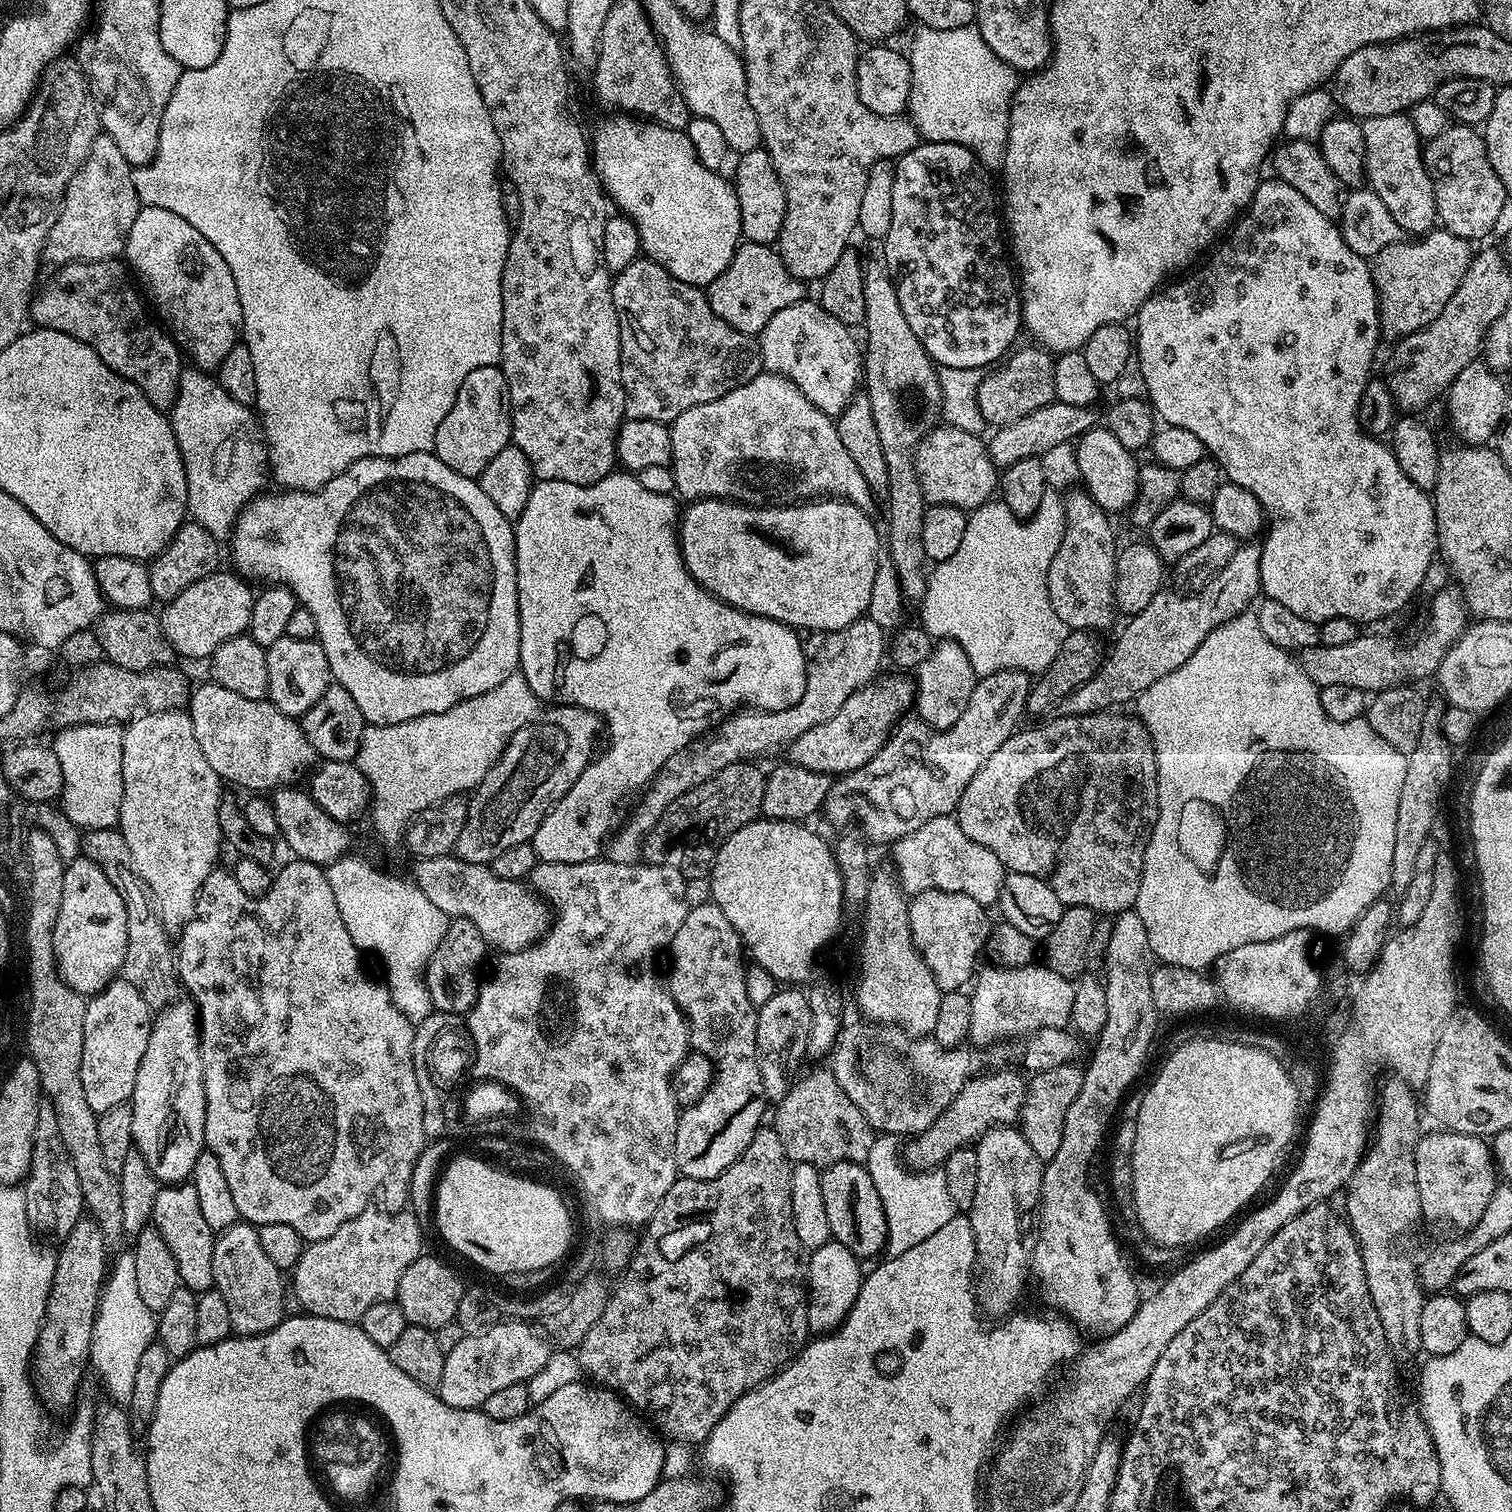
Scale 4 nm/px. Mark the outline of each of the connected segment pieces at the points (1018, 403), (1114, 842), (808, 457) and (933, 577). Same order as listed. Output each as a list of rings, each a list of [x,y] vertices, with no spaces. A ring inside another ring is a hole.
[[[1040,346],[1031,347],[1024,348],[1021,352],[1013,351],[999,367],[992,370],[997,370],[997,372],[989,371],[978,386],[978,410],[981,411],[982,418],[989,425],[1009,424],[1018,418],[1034,414],[1034,410],[1044,408],[1056,400],[1056,391],[1054,390],[1056,362],[1053,353]]]
[[[1109,710],[1095,712],[1089,716],[1057,715],[1056,720],[1045,719],[1040,722],[1045,724],[1040,724],[1037,728],[1025,727],[1023,730],[1013,732],[1010,738],[1006,738],[1006,742],[1002,742],[1002,746],[998,746],[998,750],[994,750],[994,754],[990,754],[990,758],[986,758],[986,766],[982,766],[978,774],[970,778],[970,786],[966,786],[954,813],[954,818],[958,826],[962,826],[966,838],[998,854],[998,862],[1002,862],[1008,872],[1030,874],[1034,878],[1045,880],[1065,906],[1089,908],[1091,912],[1097,914],[1103,912],[1119,914],[1135,905],[1142,882],[1146,846],[1150,842],[1150,834],[1158,818],[1158,766],[1150,734],[1145,730],[1144,723],[1135,715],[1115,716],[1116,714],[1115,711]]]
[[[767,370],[761,371],[760,375],[755,376],[750,382],[746,382],[729,392],[723,392],[717,400],[711,400],[686,410],[686,414],[682,414],[677,420],[672,421],[670,431],[672,434],[672,462],[670,467],[674,474],[676,492],[679,495],[684,495],[685,501],[735,500],[737,504],[783,506],[797,502],[811,502],[817,498],[835,498],[846,500],[849,504],[865,510],[871,509],[870,506],[874,503],[870,486],[866,486],[866,478],[862,478],[862,470],[858,470],[854,458],[850,458],[850,454],[846,454],[846,446],[842,446],[842,438],[838,438],[835,419],[822,414],[822,410],[818,410],[818,406],[814,406],[814,402],[810,402],[810,398],[806,398],[806,394],[802,394],[802,390],[798,390],[798,386],[794,386],[794,382],[790,382],[787,376],[779,376]]]
[[[1046,490],[1036,513],[1027,518],[1015,516],[1002,502],[989,502],[971,509],[966,535],[958,550],[951,558],[939,561],[933,572],[927,573],[926,594],[918,604],[919,627],[926,629],[933,638],[958,642],[962,650],[966,650],[966,658],[970,658],[970,666],[974,666],[978,678],[1002,670],[1039,674],[1054,662],[1058,650],[1062,650],[1066,629],[1062,618],[1054,614],[1054,606],[1050,606],[1048,575],[1050,562],[1058,554],[1064,528],[1068,525],[1064,501],[1063,495]]]

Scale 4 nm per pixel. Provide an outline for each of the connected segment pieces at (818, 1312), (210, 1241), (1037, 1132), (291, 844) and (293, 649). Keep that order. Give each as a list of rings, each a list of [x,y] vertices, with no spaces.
[[[837,1240],[811,1249],[806,1260],[806,1287],[808,1289],[808,1330],[812,1334],[827,1334],[836,1331],[848,1317],[862,1279],[861,1261],[846,1246]]]
[[[191,1182],[166,1184],[158,1190],[150,1224],[162,1234],[166,1246],[170,1246],[170,1254],[174,1254],[174,1262],[178,1262],[181,1285],[197,1294],[213,1291],[216,1236],[206,1223],[198,1203],[198,1190],[194,1190]]]
[[[1073,1062],[1054,1066],[1054,1070],[1042,1070],[1027,1081],[1018,1127],[1041,1162],[1054,1158],[1058,1146],[1061,1145],[1066,1112],[1070,1109],[1074,1098],[1078,1097],[1078,1092],[1082,1090],[1083,1076],[1084,1068],[1079,1063]]]
[[[289,786],[275,789],[270,796],[274,806],[274,818],[278,818],[278,830],[282,840],[300,860],[308,864],[327,866],[349,855],[352,836],[345,825],[338,823],[326,810],[322,810],[312,796],[300,786]]]
[[[284,635],[266,650],[266,678],[268,679],[267,699],[282,714],[293,718],[303,717],[305,712],[322,698],[322,694],[333,683],[330,662],[326,662],[326,650],[319,640],[303,640]]]

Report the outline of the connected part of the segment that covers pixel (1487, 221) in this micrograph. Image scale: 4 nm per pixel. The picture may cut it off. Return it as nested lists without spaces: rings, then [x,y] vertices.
[[[1453,123],[1438,138],[1423,145],[1424,165],[1430,174],[1436,199],[1436,215],[1443,231],[1475,242],[1488,235],[1497,224],[1508,193],[1494,173],[1483,135],[1475,127]]]

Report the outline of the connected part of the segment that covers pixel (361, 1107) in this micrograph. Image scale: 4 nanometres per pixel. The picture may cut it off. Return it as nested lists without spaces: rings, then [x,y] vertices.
[[[213,867],[212,873],[206,878],[206,882],[202,882],[200,893],[196,896],[196,913],[190,918],[190,922],[179,933],[178,936],[178,980],[196,1006],[196,1014],[200,1026],[200,1057],[202,1058],[202,1082],[204,1083],[204,1093],[206,1094],[206,1122],[204,1123],[204,1142],[207,1151],[214,1154],[214,1158],[218,1158],[218,1162],[222,1166],[222,1174],[226,1174],[226,1182],[230,1185],[230,1195],[234,1197],[234,1206],[238,1206],[238,1214],[240,1220],[247,1222],[253,1226],[269,1224],[270,1222],[282,1222],[285,1226],[294,1226],[294,1230],[298,1230],[298,1234],[302,1234],[302,1238],[306,1242],[313,1240],[325,1240],[330,1238],[330,1234],[334,1234],[334,1230],[338,1230],[338,1226],[342,1226],[347,1220],[354,1220],[361,1212],[369,1207],[368,1203],[372,1200],[372,1195],[385,1184],[386,1187],[392,1188],[395,1184],[403,1185],[411,1178],[415,1163],[418,1162],[419,1154],[426,1145],[426,1137],[423,1132],[423,1108],[426,1101],[426,1094],[420,1089],[420,1080],[416,1077],[416,1060],[412,1057],[417,1051],[415,1046],[415,1027],[413,1021],[406,1018],[406,1014],[402,1014],[402,1010],[398,1010],[398,1006],[394,1006],[392,995],[388,993],[387,987],[379,979],[371,980],[364,973],[364,964],[362,953],[356,947],[354,938],[350,938],[350,930],[346,930],[346,922],[342,922],[342,914],[338,914],[338,902],[334,902],[334,890],[330,890],[330,882],[327,878],[320,880],[280,880],[273,879],[270,890],[264,896],[251,896],[246,894],[238,887],[238,882],[232,877],[231,871],[226,867]]]

